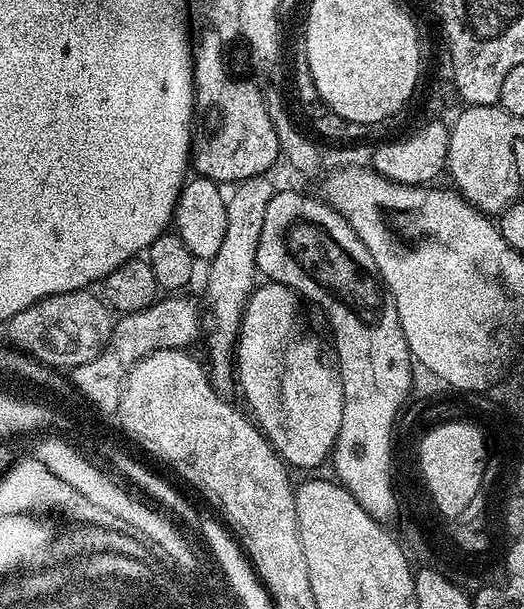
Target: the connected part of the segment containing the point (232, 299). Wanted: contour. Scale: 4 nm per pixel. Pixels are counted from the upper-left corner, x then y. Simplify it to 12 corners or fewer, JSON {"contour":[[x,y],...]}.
{"contour":[[267,175],[227,197],[209,261],[210,379],[233,386],[232,354],[257,280],[256,250],[276,186]]}

